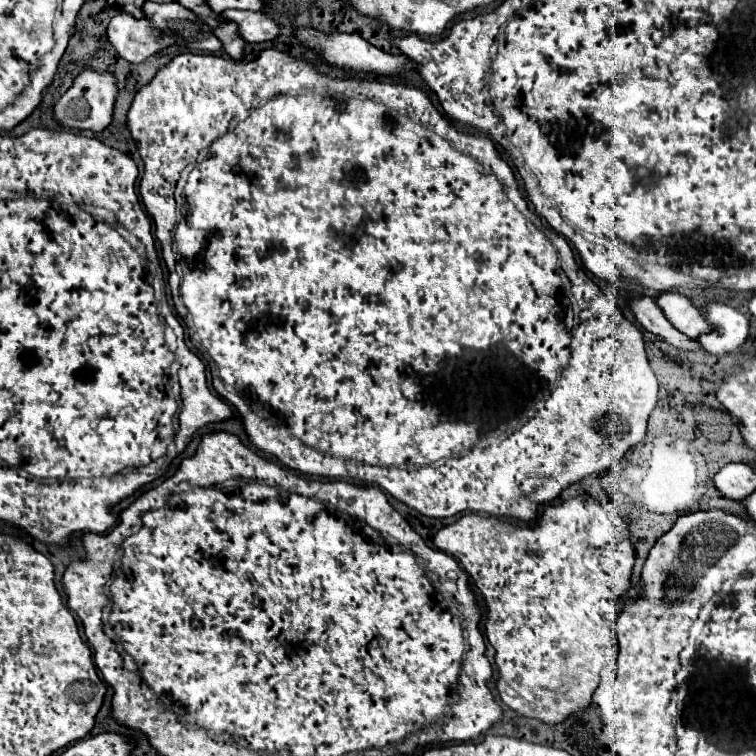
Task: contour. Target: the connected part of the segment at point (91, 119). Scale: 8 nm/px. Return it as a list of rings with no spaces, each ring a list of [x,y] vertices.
[[[82,70],[72,88],[58,100],[54,114],[56,120],[66,128],[66,130],[82,130],[82,132],[102,132],[112,124],[112,114],[114,114],[114,102],[118,96],[118,84],[114,74],[110,72],[96,72],[96,70]]]

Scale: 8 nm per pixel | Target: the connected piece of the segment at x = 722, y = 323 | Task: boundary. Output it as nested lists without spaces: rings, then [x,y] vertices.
[[[710,304],[706,308],[706,318],[714,326],[714,332],[698,338],[702,348],[714,356],[738,352],[750,334],[750,322],[738,310],[726,304]]]

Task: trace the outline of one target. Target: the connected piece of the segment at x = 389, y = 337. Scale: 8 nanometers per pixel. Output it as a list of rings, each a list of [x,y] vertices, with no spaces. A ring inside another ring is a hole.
[[[268,48],[268,50],[262,50],[258,54],[256,60],[242,60],[242,62],[236,62],[232,58],[222,58],[222,56],[212,56],[212,54],[180,54],[176,56],[168,66],[164,66],[150,84],[146,84],[134,98],[132,102],[132,108],[128,112],[128,128],[132,132],[132,138],[136,140],[138,144],[138,150],[140,150],[140,156],[146,164],[146,172],[144,172],[144,178],[140,182],[140,196],[144,200],[144,206],[148,210],[148,214],[154,218],[154,226],[156,226],[156,238],[160,240],[160,246],[162,246],[162,256],[168,264],[168,270],[170,270],[170,278],[178,278],[174,274],[174,260],[182,272],[182,286],[180,286],[180,294],[182,294],[182,300],[184,300],[184,306],[188,308],[188,314],[192,318],[192,324],[200,336],[200,342],[204,346],[204,350],[210,354],[210,358],[216,362],[218,366],[218,372],[220,372],[220,378],[224,380],[226,386],[232,386],[236,388],[234,392],[242,394],[246,398],[246,406],[240,406],[242,408],[242,420],[244,420],[244,426],[246,426],[246,432],[252,440],[252,444],[256,448],[260,448],[262,452],[274,456],[276,460],[280,460],[284,466],[296,470],[296,472],[302,472],[302,474],[308,474],[308,476],[320,476],[320,478],[332,478],[332,480],[350,480],[350,482],[360,482],[360,484],[376,484],[378,488],[386,490],[388,494],[392,494],[396,500],[404,502],[406,506],[418,510],[420,514],[424,516],[432,516],[432,518],[448,518],[448,516],[454,516],[458,512],[484,512],[484,514],[492,514],[492,516],[512,516],[512,518],[522,518],[522,520],[534,520],[536,516],[536,506],[542,504],[542,502],[550,502],[552,498],[556,498],[566,486],[570,486],[572,482],[578,482],[594,472],[604,472],[608,470],[616,460],[620,460],[634,444],[642,442],[644,436],[646,436],[646,422],[648,422],[648,416],[650,412],[654,410],[656,402],[658,402],[658,382],[656,382],[656,376],[650,367],[647,354],[645,351],[645,342],[643,340],[643,333],[632,324],[628,322],[622,312],[616,308],[616,304],[612,300],[606,298],[606,294],[586,276],[586,272],[580,268],[579,263],[570,246],[564,236],[554,232],[552,228],[548,228],[548,224],[540,218],[535,212],[533,212],[528,205],[523,192],[520,189],[510,166],[504,162],[504,158],[498,154],[498,150],[494,148],[493,141],[482,134],[473,134],[470,132],[464,132],[459,130],[457,126],[448,122],[446,118],[440,116],[440,112],[434,108],[434,104],[430,102],[430,98],[418,90],[418,88],[402,85],[402,84],[389,84],[379,82],[376,80],[370,81],[366,79],[360,79],[352,76],[345,76],[342,78],[332,78],[324,73],[321,73],[314,64],[310,64],[308,60],[304,58],[296,58],[296,56],[290,56],[286,52],[278,52],[274,48]],[[188,164],[194,164],[194,170],[190,172],[188,176],[188,182],[186,182],[186,188],[182,192],[182,220],[176,224],[176,202],[174,202],[174,190],[176,190],[176,182],[180,178],[180,172],[188,166]],[[176,224],[176,232],[174,232],[174,252],[172,252],[172,228]],[[248,402],[258,402],[258,406],[274,406],[274,410],[280,410],[278,414],[286,414],[286,416],[292,416],[292,420],[286,420],[286,426],[292,428],[292,432],[288,432],[288,428],[284,428],[284,424],[276,424],[276,420],[268,420],[266,416],[260,416],[260,412],[256,412],[256,408],[248,408]],[[598,418],[598,430],[594,428],[594,432],[590,430],[590,434],[582,434],[582,440],[580,444],[572,444],[572,434],[576,434],[576,430],[580,430],[578,426],[586,426],[588,420],[596,420]],[[524,424],[528,424],[528,432],[538,432],[544,430],[546,434],[550,432],[556,432],[558,430],[558,444],[556,440],[552,440],[548,446],[550,448],[542,448],[540,446],[540,440],[514,440],[508,436],[508,438],[500,438],[498,434],[506,434],[506,432],[520,430]],[[296,434],[304,436],[304,444],[296,442]]]

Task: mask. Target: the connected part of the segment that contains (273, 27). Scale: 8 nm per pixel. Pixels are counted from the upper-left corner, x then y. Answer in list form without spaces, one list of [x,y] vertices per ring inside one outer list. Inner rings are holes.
[[[226,10],[224,16],[230,22],[240,26],[240,34],[246,42],[266,42],[280,36],[280,26],[276,20],[268,18],[264,12],[248,12],[248,10]]]

